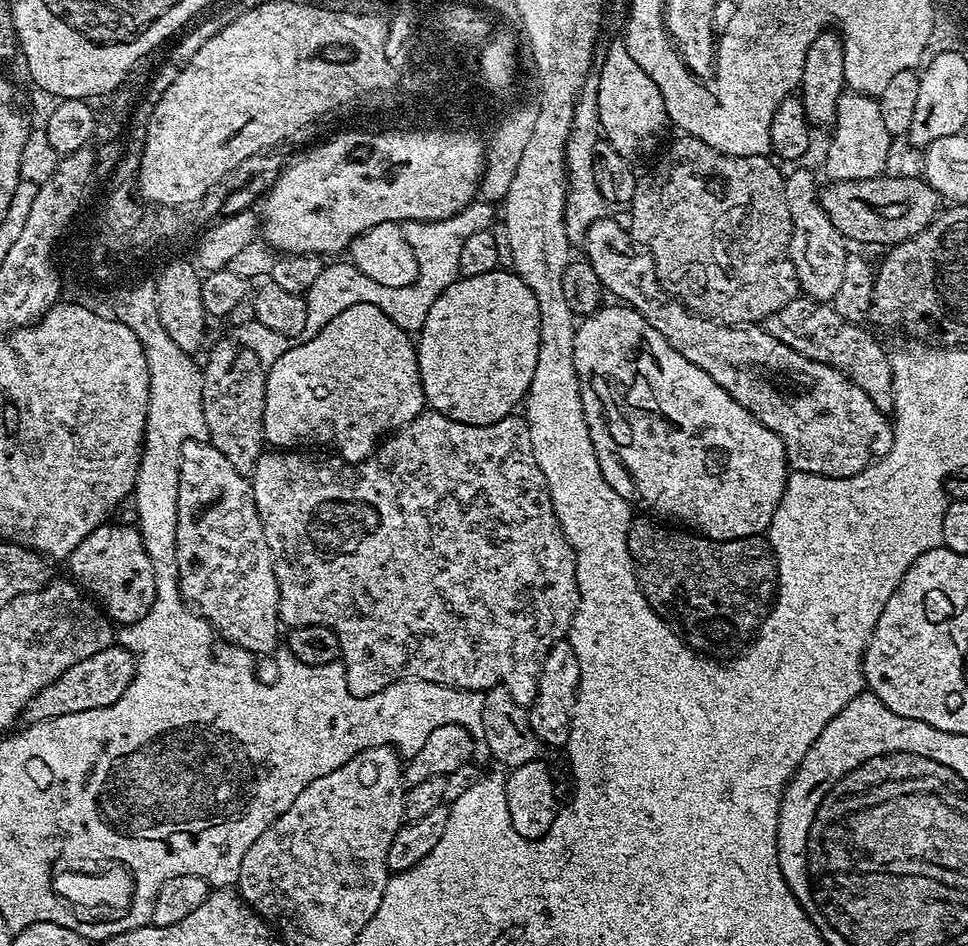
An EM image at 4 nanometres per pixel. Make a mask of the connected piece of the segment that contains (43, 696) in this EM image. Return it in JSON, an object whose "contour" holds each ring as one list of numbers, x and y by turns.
{"contour":[[119,646,98,650,98,654,90,654,90,658,82,658,82,662,74,662,70,670,42,686,24,707,23,723,37,724,43,720,62,718,62,714,78,714,82,710,98,710,110,706,122,698,135,673,136,660,131,652]]}

